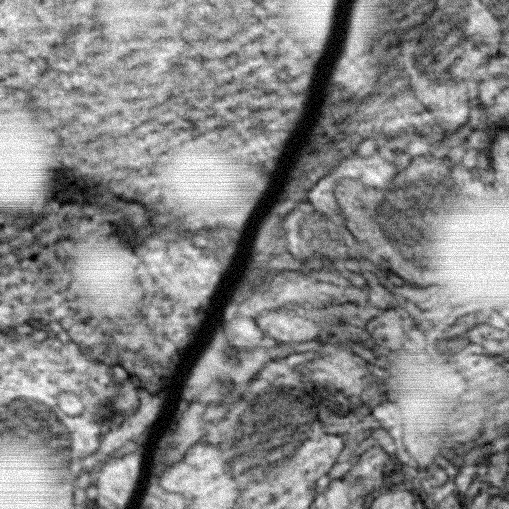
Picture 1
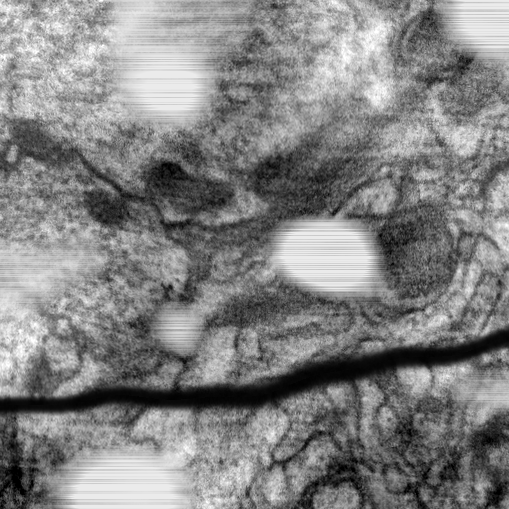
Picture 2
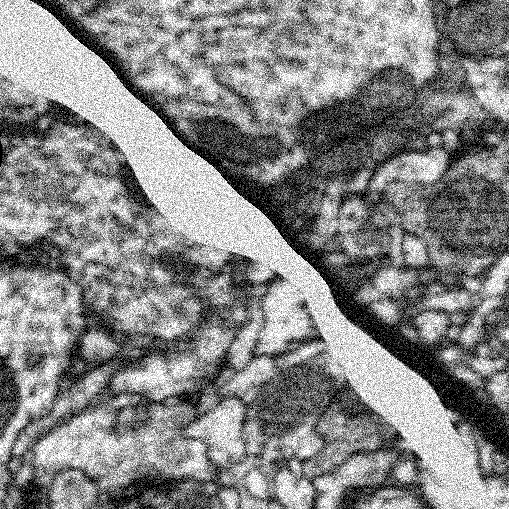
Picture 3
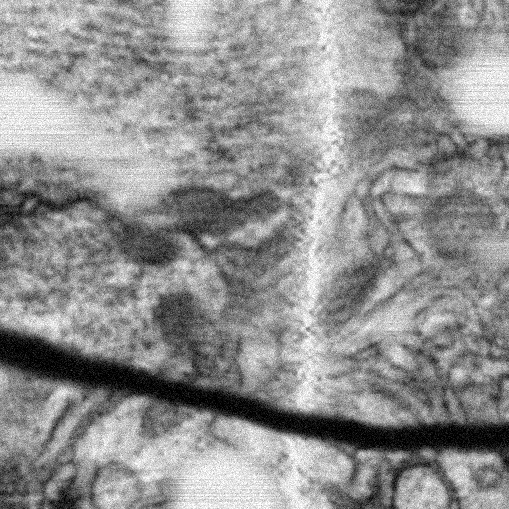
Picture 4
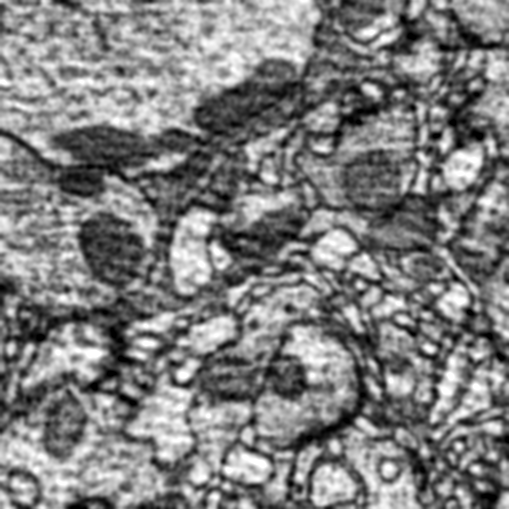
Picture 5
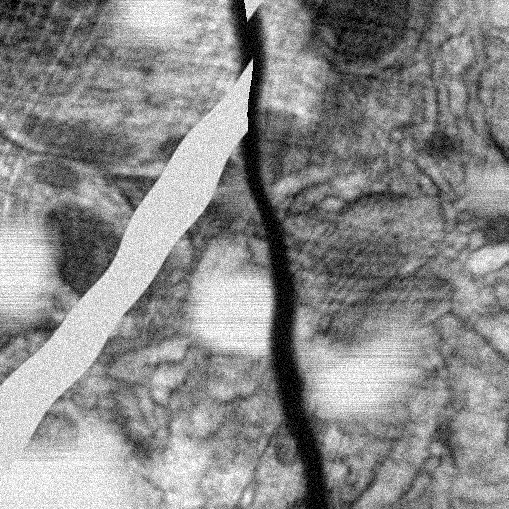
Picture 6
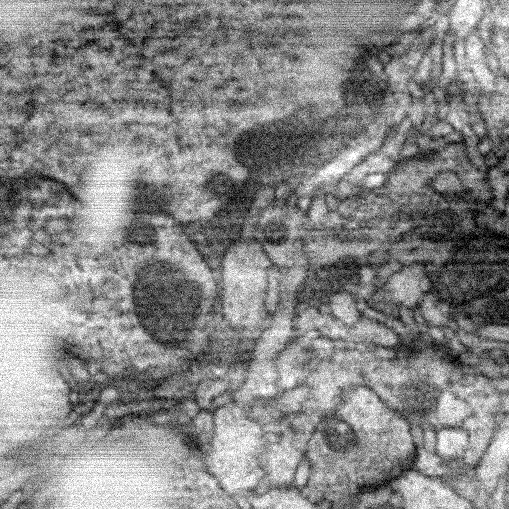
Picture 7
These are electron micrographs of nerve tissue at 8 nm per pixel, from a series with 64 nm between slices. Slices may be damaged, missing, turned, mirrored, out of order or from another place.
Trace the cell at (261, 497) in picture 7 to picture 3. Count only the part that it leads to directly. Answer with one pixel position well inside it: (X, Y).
(297, 496)

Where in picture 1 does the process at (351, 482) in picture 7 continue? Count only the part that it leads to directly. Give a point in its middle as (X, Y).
(338, 379)

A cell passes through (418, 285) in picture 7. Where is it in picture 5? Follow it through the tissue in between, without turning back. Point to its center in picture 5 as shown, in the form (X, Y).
(331, 250)

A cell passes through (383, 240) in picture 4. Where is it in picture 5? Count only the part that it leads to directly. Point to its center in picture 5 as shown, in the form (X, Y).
(287, 180)

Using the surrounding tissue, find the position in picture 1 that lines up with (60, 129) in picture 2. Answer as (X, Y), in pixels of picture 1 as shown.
(85, 169)

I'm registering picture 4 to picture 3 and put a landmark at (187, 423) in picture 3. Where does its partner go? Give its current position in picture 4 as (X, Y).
(207, 423)

